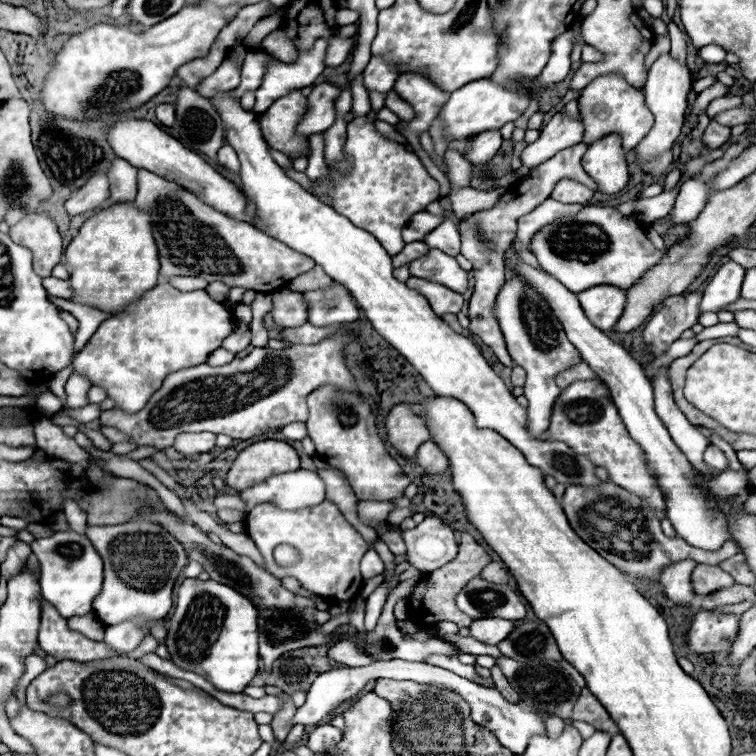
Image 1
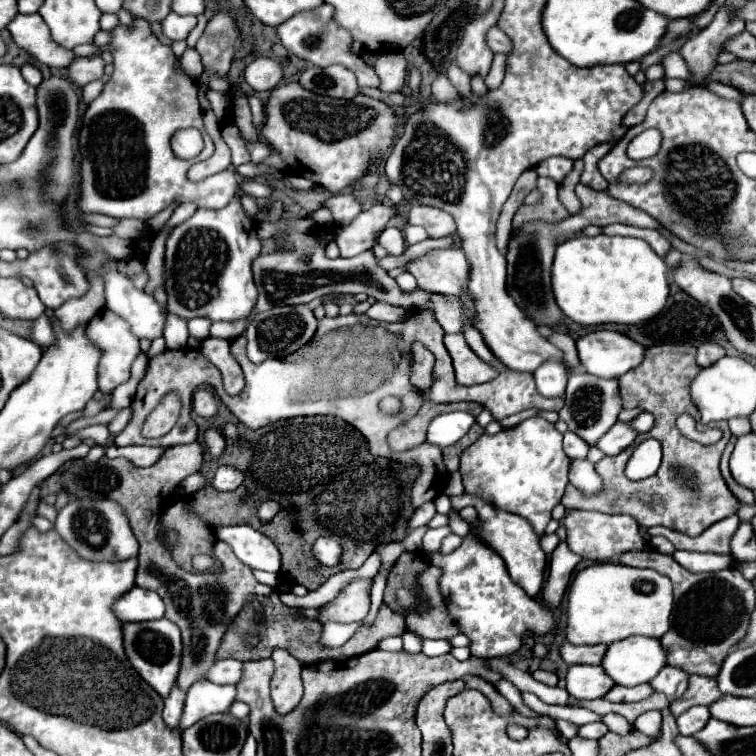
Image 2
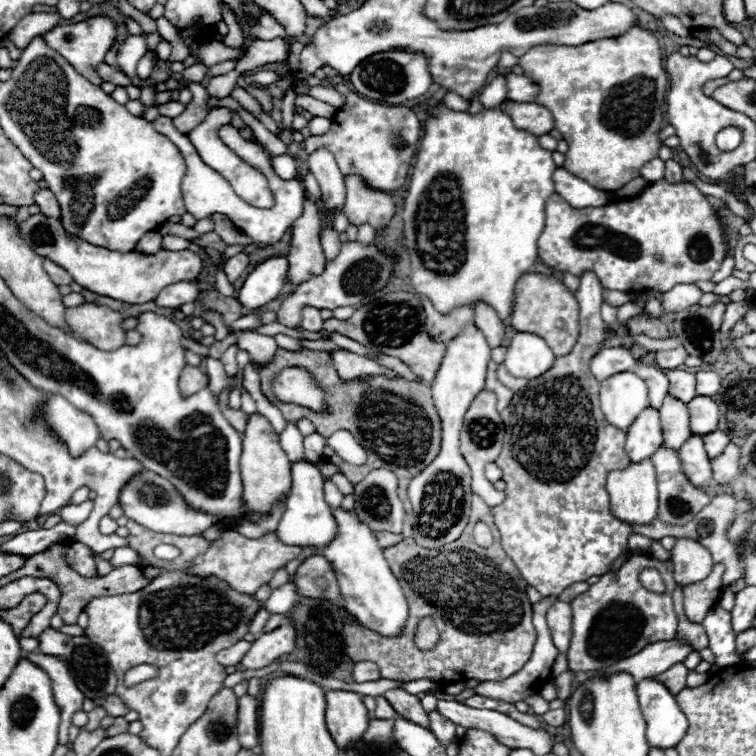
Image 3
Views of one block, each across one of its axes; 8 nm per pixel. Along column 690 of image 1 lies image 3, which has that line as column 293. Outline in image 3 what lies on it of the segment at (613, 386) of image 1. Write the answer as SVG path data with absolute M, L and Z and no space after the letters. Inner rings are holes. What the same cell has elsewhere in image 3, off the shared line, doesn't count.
M296 462L292 464L292 488L288 492L288 500L286 500L286 510L280 518L278 524L278 540L284 544L294 544L300 548L306 546L316 546L320 550L324 550L338 534L338 526L336 520L332 516L330 506L324 500L324 476L320 474L320 470L310 464L310 462Z

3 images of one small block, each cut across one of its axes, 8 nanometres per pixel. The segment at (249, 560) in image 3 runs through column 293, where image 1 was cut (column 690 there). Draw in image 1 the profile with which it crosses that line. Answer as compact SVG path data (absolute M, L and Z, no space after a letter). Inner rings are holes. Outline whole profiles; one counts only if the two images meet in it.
M602 482L594 488L568 486L562 496L562 508L576 534L584 542L588 542L588 546L592 546L602 558L634 578L658 580L662 568L672 566L680 560L694 560L698 564L720 564L722 560L740 552L740 546L734 540L728 540L716 552L706 552L686 544L682 538L666 536L660 528L656 512L646 504L646 500L630 494L614 482Z

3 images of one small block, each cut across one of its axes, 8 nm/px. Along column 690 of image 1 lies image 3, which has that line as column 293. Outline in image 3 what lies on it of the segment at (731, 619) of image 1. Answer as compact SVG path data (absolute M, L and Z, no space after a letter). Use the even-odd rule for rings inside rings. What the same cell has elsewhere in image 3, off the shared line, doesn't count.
M288 620L280 628L268 632L268 634L262 634L258 640L254 640L252 648L242 658L242 664L250 670L260 670L260 668L272 664L274 660L278 660L286 654L292 654L294 648L296 648L296 628L294 628L292 620Z

